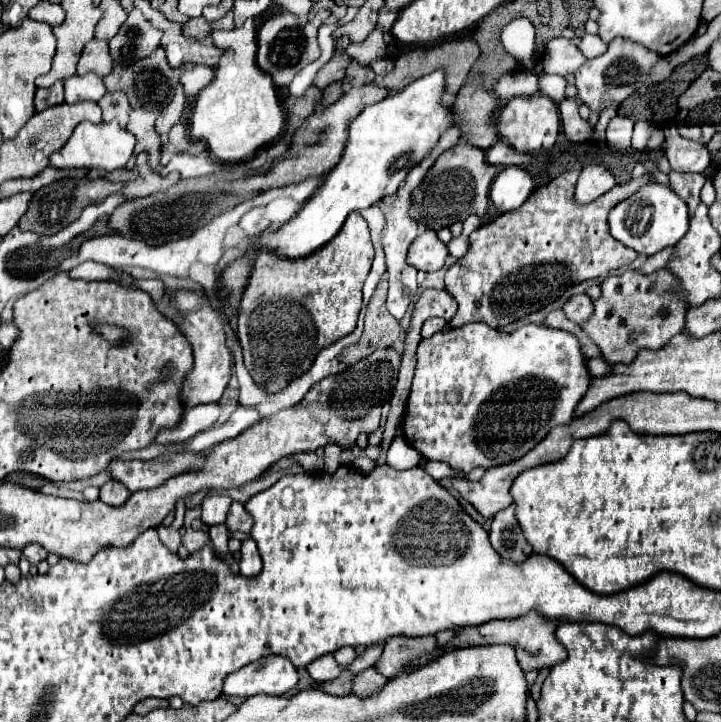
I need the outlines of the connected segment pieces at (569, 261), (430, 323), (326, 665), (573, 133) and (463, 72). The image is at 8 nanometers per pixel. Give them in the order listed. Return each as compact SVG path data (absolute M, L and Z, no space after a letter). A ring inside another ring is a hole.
M559 152L555 154L555 162L563 166L563 172L553 178L549 184L531 192L521 208L515 212L501 214L497 220L483 224L477 228L469 238L469 252L459 258L445 274L445 288L457 300L459 310L455 318L449 322L453 328L471 322L483 322L491 328L503 328L531 312L541 310L543 306L551 304L559 298L567 288L573 288L585 280L593 280L599 276L607 276L613 270L631 264L637 258L635 250L629 250L621 242L613 240L607 224L607 216L611 208L619 200L627 200L627 196L635 194L643 184L653 182L653 174L647 172L641 178L633 178L627 184L617 184L591 204L575 204L575 185L582 170L579 161L573 154Z
M431 318L431 320L425 320L423 328L421 328L421 336L423 338L431 338L433 334L441 332L441 328L445 326L445 320L443 318Z
M325 654L325 656L317 658L317 660L313 660L313 662L307 666L307 670L309 670L309 674L311 674L313 680L325 682L325 680L337 678L345 668L341 668L341 666L337 664L335 658L333 658L333 654Z
M565 98L563 102L559 102L559 114L561 114L561 124L563 124L567 140L571 140L571 142L591 140L595 126L591 126L587 120L579 118L575 98Z
M463 38L463 40L449 40L449 42L441 42L441 44L435 44L435 46L429 46L429 48L415 48L415 50L409 50L405 52L401 58L397 58L395 62L395 68L381 80L377 80L381 86L389 88L391 92L397 92L397 90L403 90L407 84L411 84L413 80L437 70L437 68L447 68L447 92L449 94L457 94L461 84L465 82L471 66L475 64L475 60L479 58L479 46L475 40L471 38Z

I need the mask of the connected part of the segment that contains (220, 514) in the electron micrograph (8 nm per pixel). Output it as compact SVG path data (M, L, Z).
M211 494L203 500L203 522L213 526L213 524L223 524L227 518L227 512L231 508L231 498L221 496L221 494Z

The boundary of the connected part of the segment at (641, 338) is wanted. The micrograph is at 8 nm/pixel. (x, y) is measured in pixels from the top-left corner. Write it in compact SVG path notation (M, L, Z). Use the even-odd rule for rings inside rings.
M659 268L651 274L641 274L639 270L627 270L621 276L609 276L601 284L601 298L593 300L595 314L591 320L581 324L581 328L591 336L591 340L601 348L607 362L629 364L635 360L643 348L663 348L671 336L685 330L687 300L673 276Z

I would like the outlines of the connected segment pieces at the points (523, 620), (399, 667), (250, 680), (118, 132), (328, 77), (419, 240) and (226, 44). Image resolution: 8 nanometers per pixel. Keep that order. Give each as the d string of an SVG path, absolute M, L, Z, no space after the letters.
M529 612L515 620L491 620L483 626L467 626L459 630L457 638L447 648L465 648L465 646L483 646L483 644L511 644L517 650L517 660L525 672L535 668L547 668L563 658L567 658L565 648L555 638L557 620L547 620L537 612Z
M435 636L423 638L391 638L385 642L385 650L377 660L377 670L385 678L393 678L405 668L415 668L415 662L429 658L439 650Z
M265 656L243 666L239 672L225 676L223 694L225 696L255 696L271 694L283 696L299 682L297 668L285 656Z
M85 120L73 130L67 144L49 158L49 166L53 166L53 168L87 168L87 170L99 168L105 172L113 172L113 170L125 168L127 160L133 154L133 148L135 148L133 134L129 134L125 128L121 128L115 120L109 124L103 124L103 122L91 124Z
M341 36L341 38L337 40L335 56L331 58L329 64L325 64L325 66L319 70L319 74L317 74L317 78L315 78L315 86L317 86L317 88L323 90L323 88L327 88L329 84L339 82L339 80L345 78L345 70L347 70L349 62L351 62L351 58L349 58L347 52L345 52L345 48L349 46L349 42L351 42L351 40L347 40L347 36Z
M427 230L425 234L417 236L409 246L407 262L421 272L435 272L443 268L447 256L449 256L447 244L439 240L437 232Z
M247 20L241 28L215 30L211 38L223 54L215 68L215 78L195 100L191 136L195 140L203 140L209 146L209 152L221 162L245 162L251 160L261 146L279 136L285 124L283 110L271 76L263 74L255 64L257 44L253 20Z

